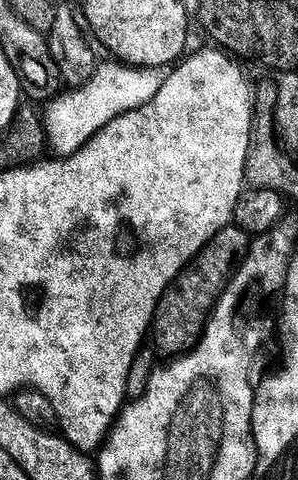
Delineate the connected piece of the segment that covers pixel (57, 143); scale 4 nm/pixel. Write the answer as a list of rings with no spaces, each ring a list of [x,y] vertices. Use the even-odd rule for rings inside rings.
[[[122,61],[110,62],[100,62],[93,77],[76,86],[79,87],[76,91],[68,90],[66,93],[60,93],[48,102],[51,104],[47,107],[44,124],[49,145],[51,143],[55,149],[56,156],[76,155],[114,119],[131,111],[140,111],[142,107],[153,102],[163,87],[165,75],[162,70],[132,67]]]

